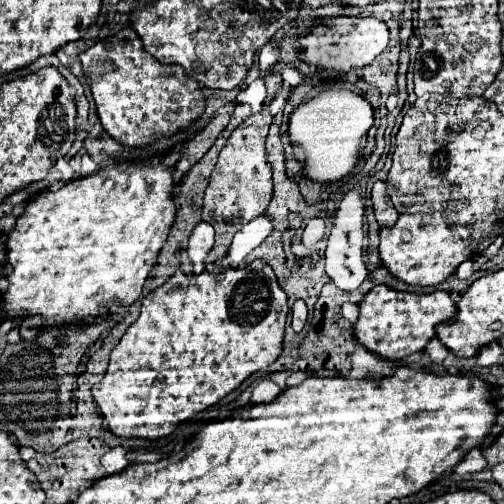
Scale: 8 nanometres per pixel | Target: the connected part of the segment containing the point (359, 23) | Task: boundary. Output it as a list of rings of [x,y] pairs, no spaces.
[[[333,18],[331,24],[321,23],[295,42],[299,60],[315,64],[323,70],[349,72],[369,66],[389,44],[389,30],[381,20],[375,18]]]

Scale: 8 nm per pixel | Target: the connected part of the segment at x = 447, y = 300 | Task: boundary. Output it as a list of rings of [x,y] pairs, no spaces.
[[[385,284],[371,288],[363,302],[359,304],[359,318],[355,322],[357,340],[371,352],[387,358],[401,360],[413,352],[421,352],[427,342],[435,336],[435,326],[447,322],[455,316],[455,302],[449,292],[431,292],[431,294],[413,294],[399,292]]]

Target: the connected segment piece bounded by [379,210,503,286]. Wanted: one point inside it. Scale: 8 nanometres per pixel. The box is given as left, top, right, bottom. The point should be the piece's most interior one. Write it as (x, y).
(424, 248)

